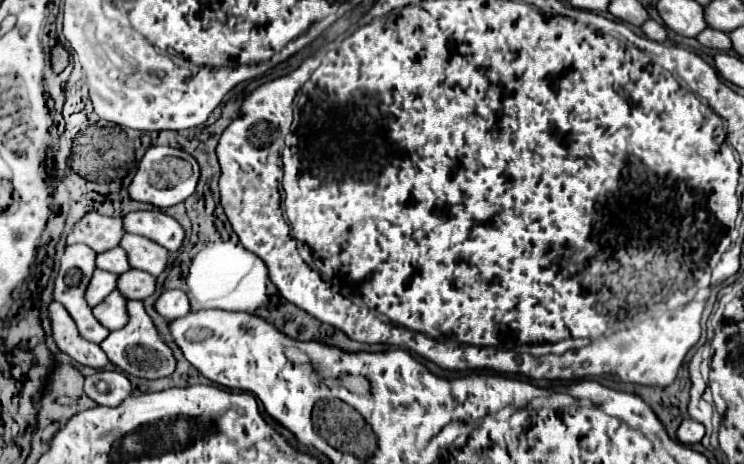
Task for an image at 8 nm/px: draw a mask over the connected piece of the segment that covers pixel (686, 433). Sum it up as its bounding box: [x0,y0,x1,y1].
[678,419,704,445]

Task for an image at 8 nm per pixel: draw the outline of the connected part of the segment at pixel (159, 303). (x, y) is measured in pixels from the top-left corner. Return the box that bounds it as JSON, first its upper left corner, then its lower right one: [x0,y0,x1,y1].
[154,289,190,319]

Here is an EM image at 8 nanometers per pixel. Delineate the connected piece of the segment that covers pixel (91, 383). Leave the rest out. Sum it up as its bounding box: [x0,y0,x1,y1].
[84,371,130,407]

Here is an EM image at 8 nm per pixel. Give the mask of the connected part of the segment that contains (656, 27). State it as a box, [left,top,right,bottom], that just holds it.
[640,19,666,41]

